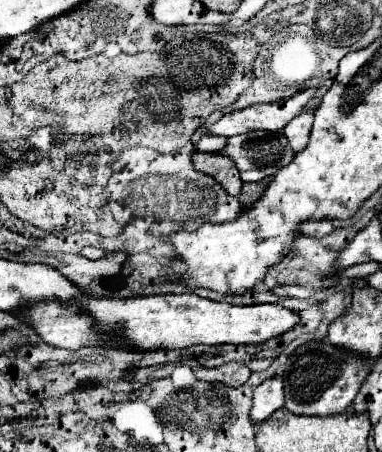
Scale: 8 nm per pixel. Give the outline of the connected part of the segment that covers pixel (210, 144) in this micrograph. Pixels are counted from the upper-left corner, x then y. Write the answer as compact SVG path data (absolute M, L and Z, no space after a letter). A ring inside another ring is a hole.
M201 136L197 142L195 142L195 148L199 150L199 152L217 152L217 150L221 150L223 146L225 146L225 142L227 142L227 138L221 138L221 136Z

